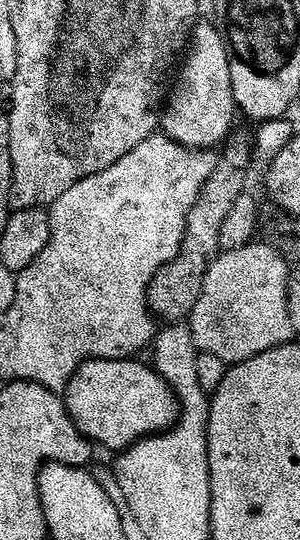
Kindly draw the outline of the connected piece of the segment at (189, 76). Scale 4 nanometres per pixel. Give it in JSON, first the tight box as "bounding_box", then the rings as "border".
{"bounding_box":[162,20,238,150],"border":[[[201,20],[192,31],[186,64],[178,81],[179,88],[181,85],[184,90],[176,102],[173,100],[167,106],[166,116],[162,121],[162,129],[166,136],[172,141],[177,141],[179,145],[185,145],[187,149],[215,150],[216,145],[223,146],[233,136],[232,124],[235,123],[236,117],[238,118],[224,34],[211,20],[209,21]]]}

